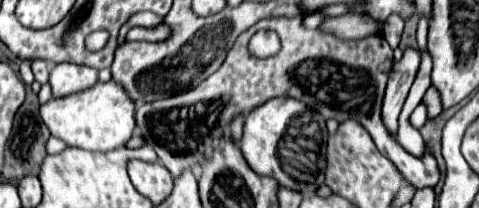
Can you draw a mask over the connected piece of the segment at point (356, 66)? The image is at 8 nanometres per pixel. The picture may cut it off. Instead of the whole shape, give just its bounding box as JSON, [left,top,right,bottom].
[139,17,439,189]

